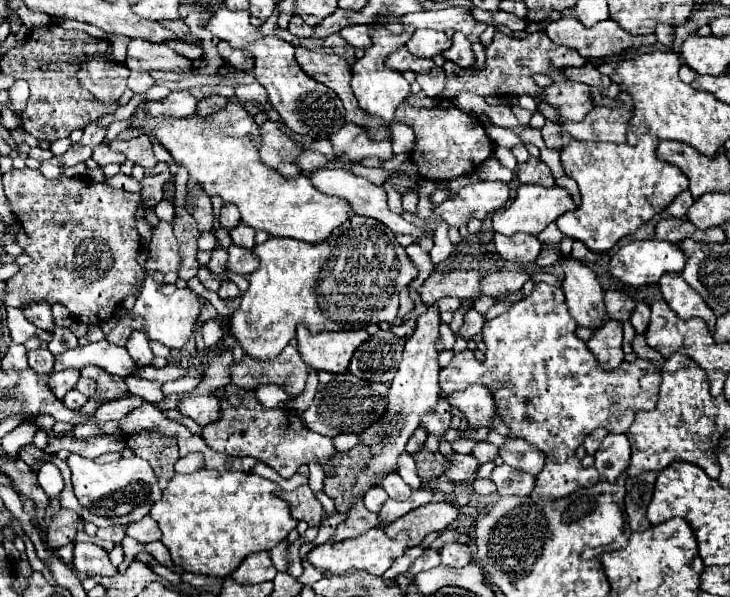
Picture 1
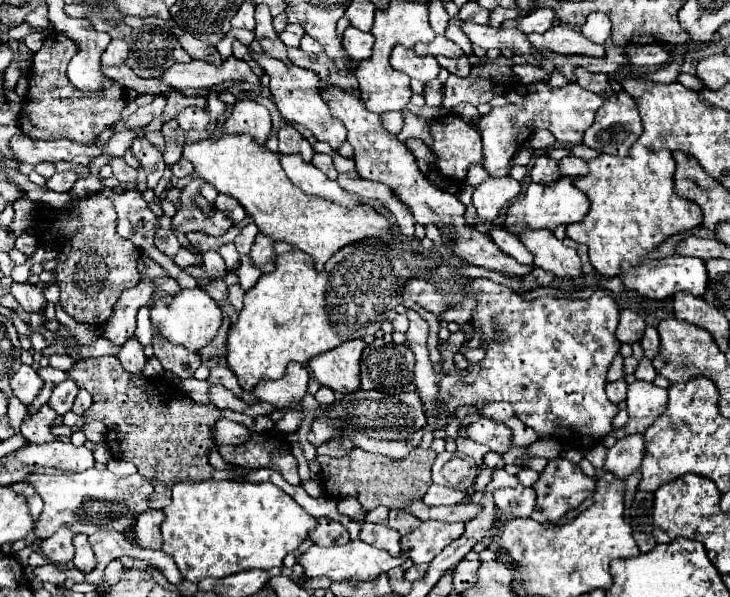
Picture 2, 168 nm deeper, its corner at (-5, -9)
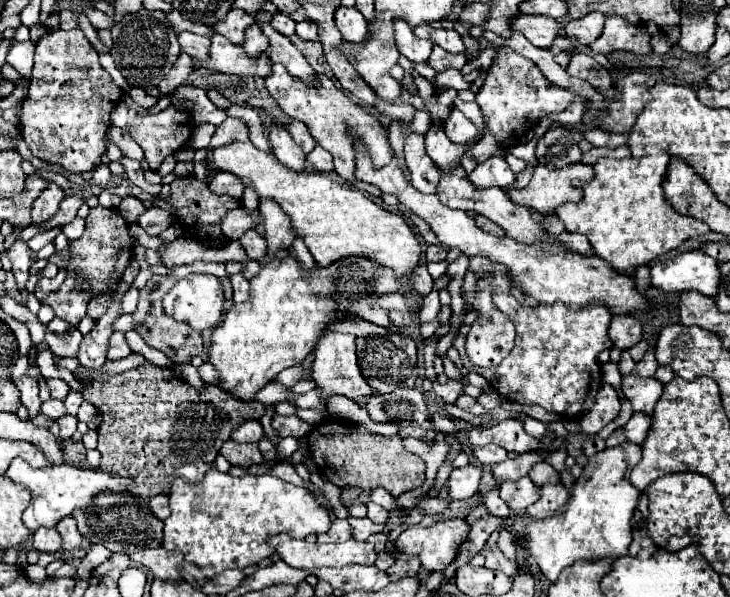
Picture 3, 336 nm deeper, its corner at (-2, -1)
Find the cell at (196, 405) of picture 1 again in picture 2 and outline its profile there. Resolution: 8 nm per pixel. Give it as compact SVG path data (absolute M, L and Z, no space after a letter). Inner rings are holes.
M220 418L214 424L212 430L212 438L216 442L216 446L224 446L224 444L242 444L246 442L246 438L250 436L250 430L242 424L236 424L228 418Z

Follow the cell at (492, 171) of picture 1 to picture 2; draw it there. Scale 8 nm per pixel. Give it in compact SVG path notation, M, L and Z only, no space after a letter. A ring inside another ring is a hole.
M536 82L532 92L526 94L526 104L508 104L504 108L492 108L476 124L484 140L484 168L492 178L504 178L510 172L510 162L520 146L530 138L536 128L550 130L562 144L580 144L586 128L592 126L598 108L604 98L582 90L578 84L566 84L564 88L550 88L546 82Z

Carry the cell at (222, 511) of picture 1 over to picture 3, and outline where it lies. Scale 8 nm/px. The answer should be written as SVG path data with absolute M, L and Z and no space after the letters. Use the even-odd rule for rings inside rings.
M211 468L197 484L175 478L169 492L169 506L171 516L165 520L163 546L183 552L187 562L211 568L215 574L227 568L243 570L269 558L275 550L267 540L275 534L307 538L325 532L331 524L329 512L307 488L293 486L269 474L235 478L217 468Z

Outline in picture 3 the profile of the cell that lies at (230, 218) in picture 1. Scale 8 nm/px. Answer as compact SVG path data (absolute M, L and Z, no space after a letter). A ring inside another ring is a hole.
M219 172L211 182L209 182L209 190L215 194L229 194L235 198L243 196L243 182L239 182L239 178L235 178L235 174L223 174Z

